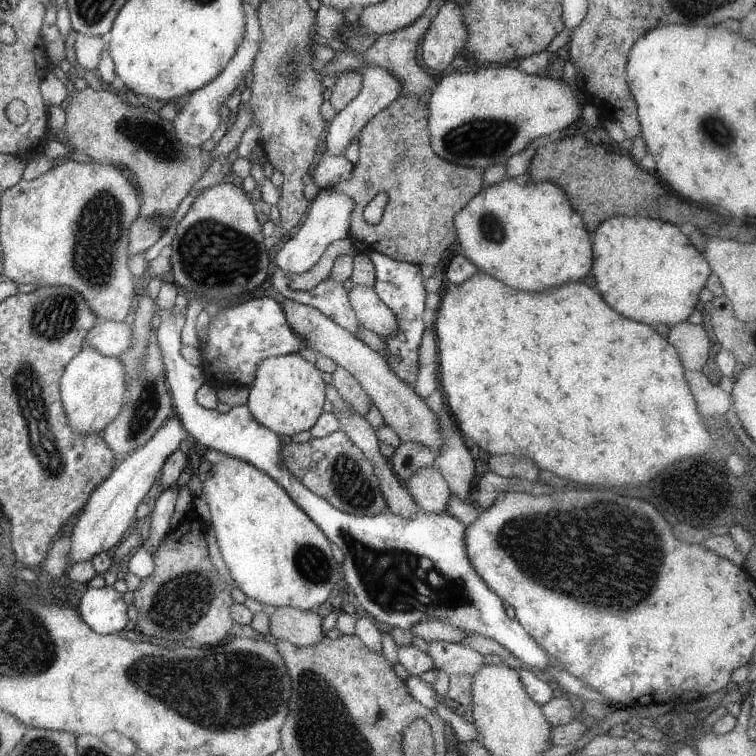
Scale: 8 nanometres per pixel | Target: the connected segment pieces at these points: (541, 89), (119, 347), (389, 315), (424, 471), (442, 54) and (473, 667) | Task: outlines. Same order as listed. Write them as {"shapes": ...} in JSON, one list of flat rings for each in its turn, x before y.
{"shapes":[[[499,66,479,68,469,72,455,71,443,76,431,89,427,102,429,142,433,152,453,165,485,170,493,164,505,164,515,153,521,152,539,136,547,136,555,130,567,132,565,128,580,118,581,102,575,98,573,88,565,79,553,80,537,76,517,68]],[[99,320,87,330,82,348,95,348,101,356,117,357,131,346,131,325,125,322]],[[353,285,348,291,357,322,365,330,382,339,397,334,397,320,390,308,375,294,372,287]],[[435,466,415,470,411,478,403,482,403,486,411,494,418,511,445,512,450,490]],[[453,1,445,2,420,40,421,62,432,70,444,70,462,51,465,38,461,8]],[[445,641,426,643,427,654,431,657,434,668,442,670,449,677,456,674,466,674,472,677,483,666,483,656,463,644]]]}

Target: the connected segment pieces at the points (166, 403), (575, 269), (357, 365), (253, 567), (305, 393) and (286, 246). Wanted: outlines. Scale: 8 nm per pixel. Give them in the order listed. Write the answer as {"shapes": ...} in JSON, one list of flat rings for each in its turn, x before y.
{"shapes":[[[152,328,147,336,147,346,143,350,143,358,139,362,139,368,131,380,127,380,126,394,123,406,119,414,103,428,101,432,102,441,113,453,132,453,136,448,143,446,153,433,173,414,171,396,163,376,163,361,161,360,161,349,155,338]],[[505,178,485,186,452,219,456,242,469,262,505,286,521,292,543,292,553,286,583,280,592,265,591,242,581,216,571,208,567,194,555,182,530,182,523,178]],[[287,298,280,303,280,306,291,330,303,340,303,347,316,350,322,357,327,357,335,364,346,368,361,384,363,392,366,392,370,398,370,403,375,404,379,414,382,414,384,424,397,434,401,443,405,441,419,443,432,450,435,455,439,454,443,440,439,434,437,416,431,412,425,401,415,394,410,385,405,384,391,372,387,362,372,347,368,347,315,308,307,308]],[[207,449,204,460,211,464,202,481,201,498,207,503,210,525,215,532,219,554,230,572,236,587,246,597,260,602,267,609,291,607,302,611,316,611,328,601,331,590,343,581,343,572,339,563,333,560,331,546,325,534,299,508,282,486,262,470,244,460,225,453]],[[297,352,263,358,255,368,255,376,248,389,247,408,261,426,279,436,291,436,309,430,322,413,325,384,322,372]],[[327,187,319,189,315,198,310,201,300,225,284,242,283,247,276,252,275,264,285,273,301,274,309,270,328,244,336,240,350,238,349,217,352,210,353,201,347,194,339,194]]]}

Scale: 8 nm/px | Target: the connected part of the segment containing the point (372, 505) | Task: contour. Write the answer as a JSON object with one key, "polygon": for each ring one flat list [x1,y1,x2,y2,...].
{"polygon":[[341,429,321,438,311,437,303,443,281,443,279,456,283,460,284,468,287,468,307,490,324,498,336,510,369,517,381,512,386,506,371,462]]}

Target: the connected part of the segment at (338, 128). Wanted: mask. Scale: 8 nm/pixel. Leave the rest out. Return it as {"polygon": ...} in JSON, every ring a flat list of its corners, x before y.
{"polygon":[[365,66,362,71,361,90,347,106,336,111,330,120,325,136,325,153,329,154,329,156,343,157,343,150,349,146,349,142,353,138,359,137,362,126,365,126,370,118,383,110,383,107,395,100,400,95,399,90,401,90,399,80,393,74,389,74,382,66]]}

